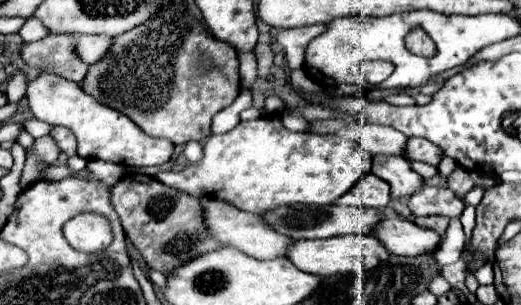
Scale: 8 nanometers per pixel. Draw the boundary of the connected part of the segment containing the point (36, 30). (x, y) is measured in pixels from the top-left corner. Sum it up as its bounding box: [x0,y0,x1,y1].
[19,16,48,43]

